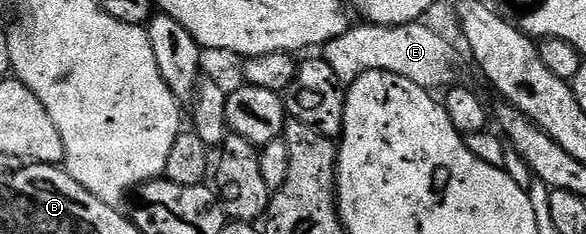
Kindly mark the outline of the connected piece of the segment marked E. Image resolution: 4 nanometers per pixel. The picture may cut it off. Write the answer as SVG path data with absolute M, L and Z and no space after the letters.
M426 22L394 26L360 24L350 26L347 32L329 41L321 51L322 58L344 86L352 85L373 70L402 75L430 91L438 91L441 87L447 89L460 82L458 51L441 34L425 25Z

